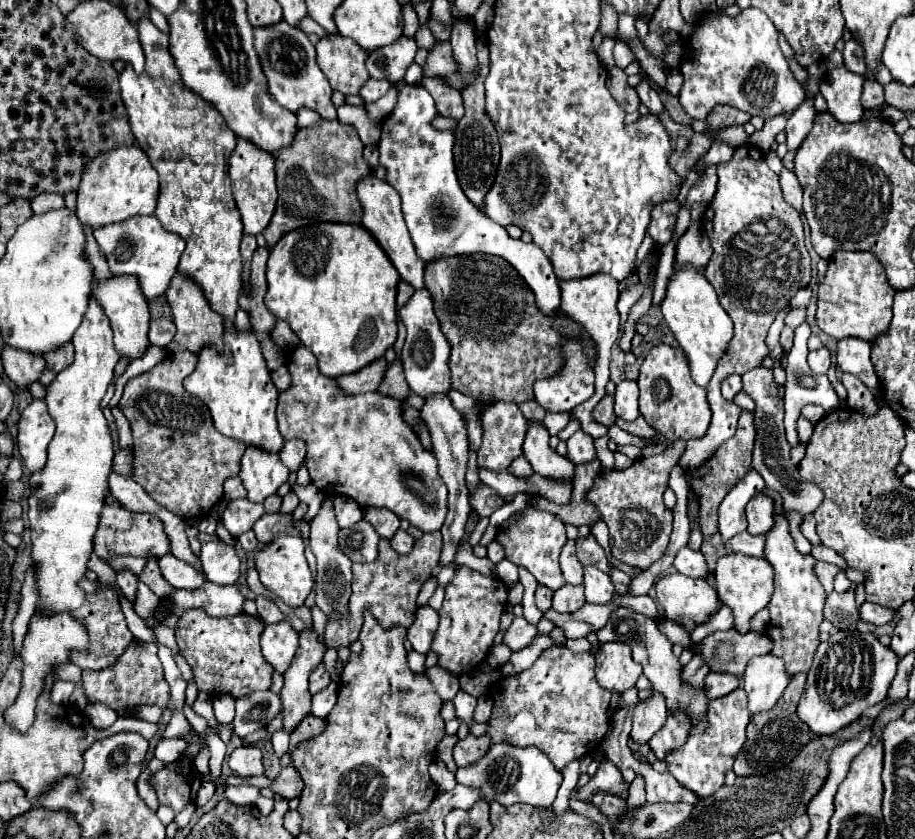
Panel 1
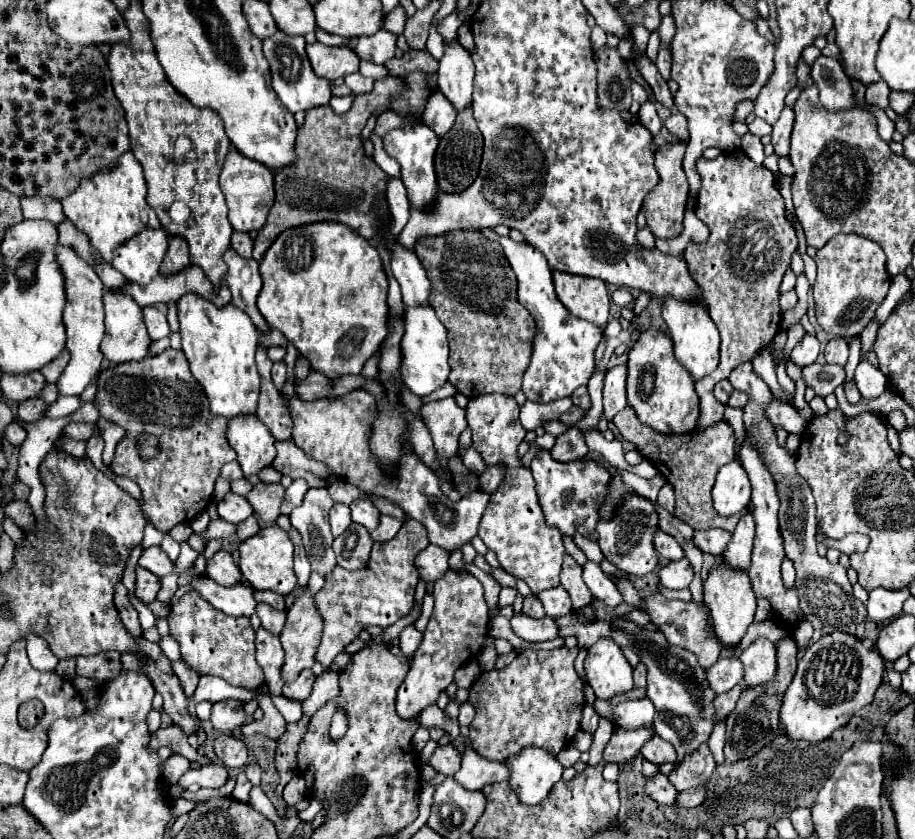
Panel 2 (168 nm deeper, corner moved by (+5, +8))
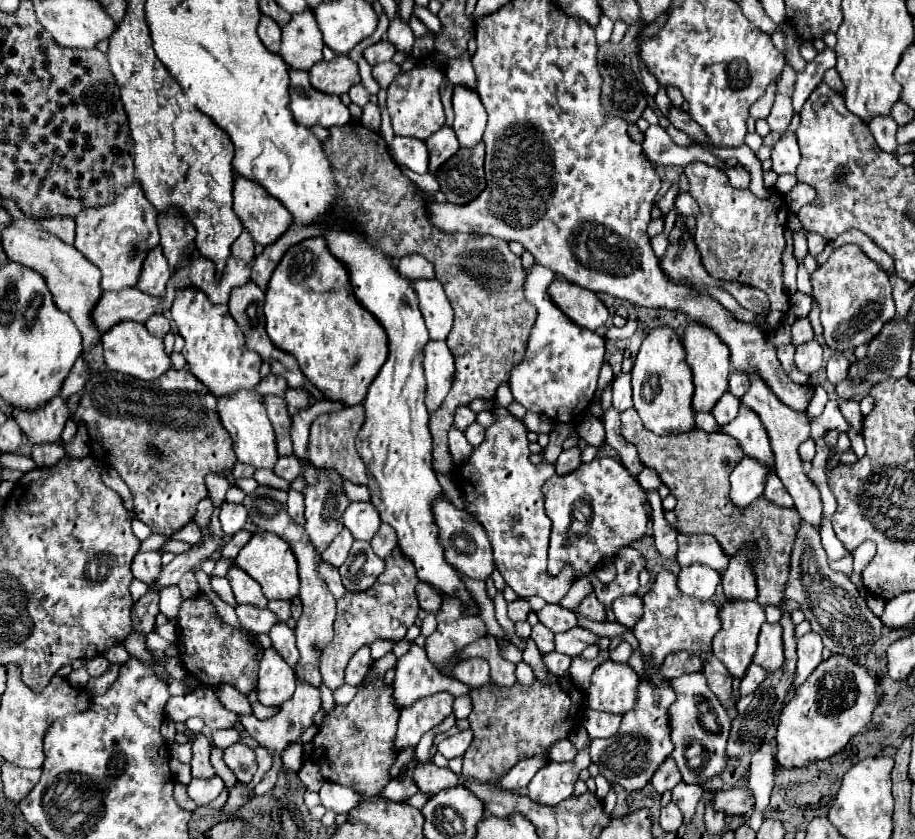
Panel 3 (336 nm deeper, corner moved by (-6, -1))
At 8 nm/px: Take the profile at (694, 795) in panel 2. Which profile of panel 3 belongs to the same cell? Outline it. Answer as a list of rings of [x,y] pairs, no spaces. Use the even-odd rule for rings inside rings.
[[[735,786],[735,788],[729,788],[729,790],[723,790],[723,792],[717,792],[715,794],[715,810],[721,810],[725,814],[731,814],[731,816],[741,816],[741,814],[747,814],[753,804],[755,804],[755,796],[749,788],[741,788],[741,786]]]

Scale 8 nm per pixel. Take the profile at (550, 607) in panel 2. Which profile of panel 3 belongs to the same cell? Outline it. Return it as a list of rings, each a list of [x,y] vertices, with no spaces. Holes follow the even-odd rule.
[[[547,604],[543,610],[537,612],[537,618],[541,624],[545,624],[553,634],[567,632],[569,628],[577,626],[577,618],[573,612],[557,606],[557,604]]]

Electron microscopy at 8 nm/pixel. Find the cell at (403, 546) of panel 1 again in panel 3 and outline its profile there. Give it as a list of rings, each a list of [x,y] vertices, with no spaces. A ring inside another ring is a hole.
[[[381,524],[377,534],[371,538],[371,548],[379,558],[385,558],[395,548],[395,544],[397,544],[395,530],[389,528],[387,524]]]

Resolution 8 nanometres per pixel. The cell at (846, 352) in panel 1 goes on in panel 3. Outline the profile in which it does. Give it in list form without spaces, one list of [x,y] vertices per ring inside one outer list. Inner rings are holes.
[[[833,354],[827,362],[827,380],[835,386],[839,384],[839,380],[845,380],[847,378],[847,372],[849,372],[849,366],[851,362],[843,356],[843,354]]]

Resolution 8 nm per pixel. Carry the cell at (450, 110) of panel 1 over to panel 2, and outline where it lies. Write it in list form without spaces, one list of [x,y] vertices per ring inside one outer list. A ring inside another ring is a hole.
[[[440,91],[430,93],[426,101],[426,109],[422,113],[422,123],[432,127],[438,133],[438,137],[442,137],[444,133],[450,131],[454,119],[456,119],[456,107],[452,107],[452,103],[448,103],[448,99],[440,95]]]

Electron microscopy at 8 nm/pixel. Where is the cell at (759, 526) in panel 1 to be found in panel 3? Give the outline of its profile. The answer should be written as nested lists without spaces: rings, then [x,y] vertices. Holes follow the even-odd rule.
[[[747,550],[735,558],[729,560],[727,570],[723,572],[723,594],[729,602],[735,600],[755,600],[757,598],[757,588],[755,588],[755,576],[751,570],[751,554]]]

